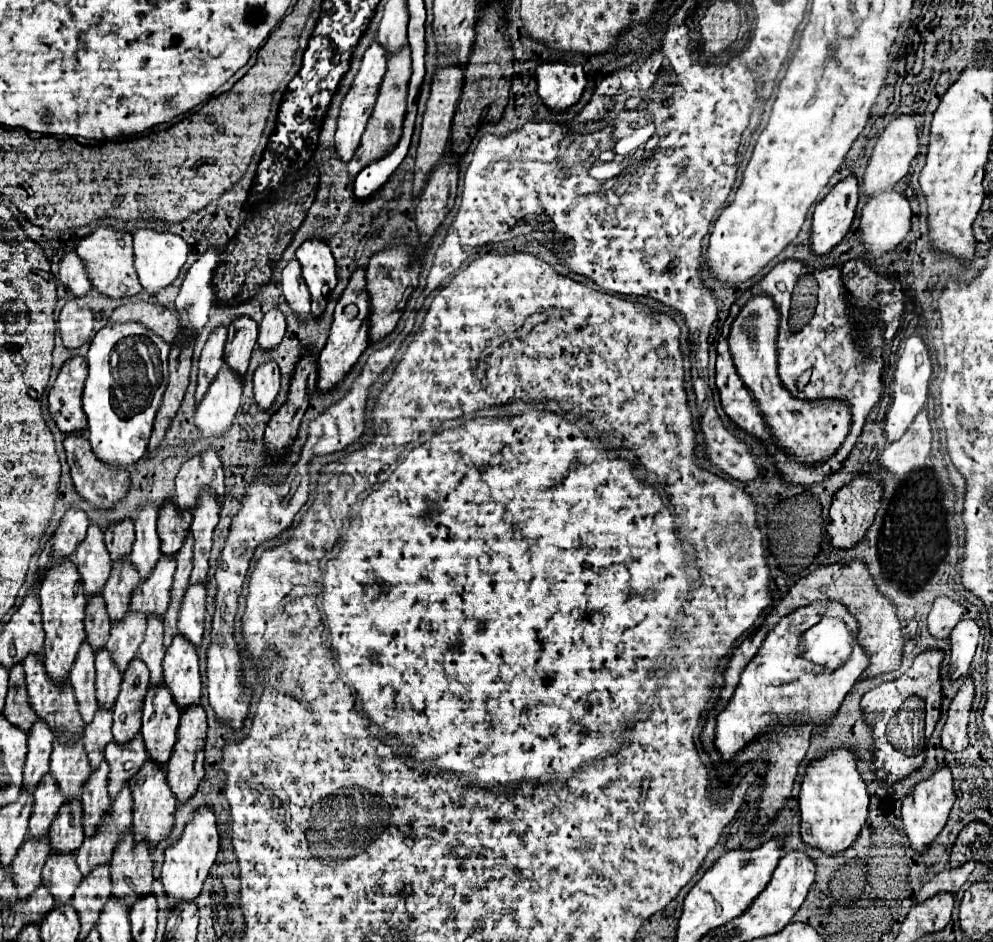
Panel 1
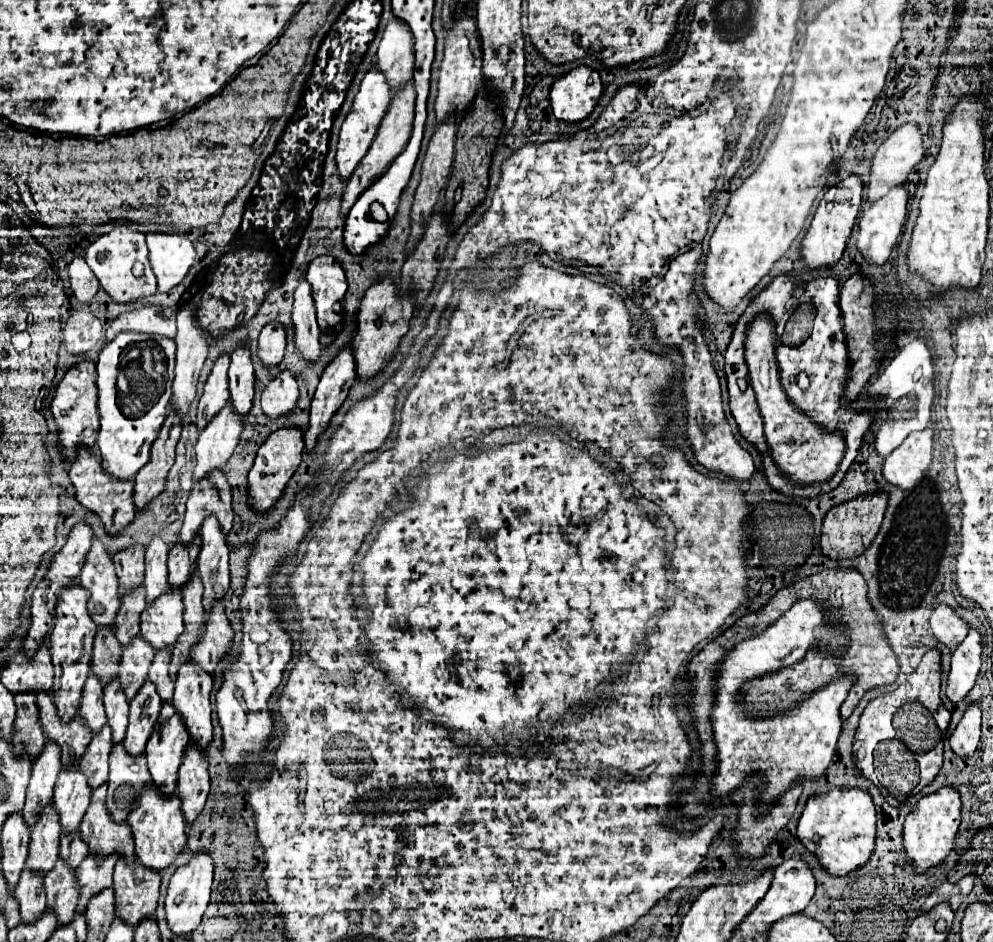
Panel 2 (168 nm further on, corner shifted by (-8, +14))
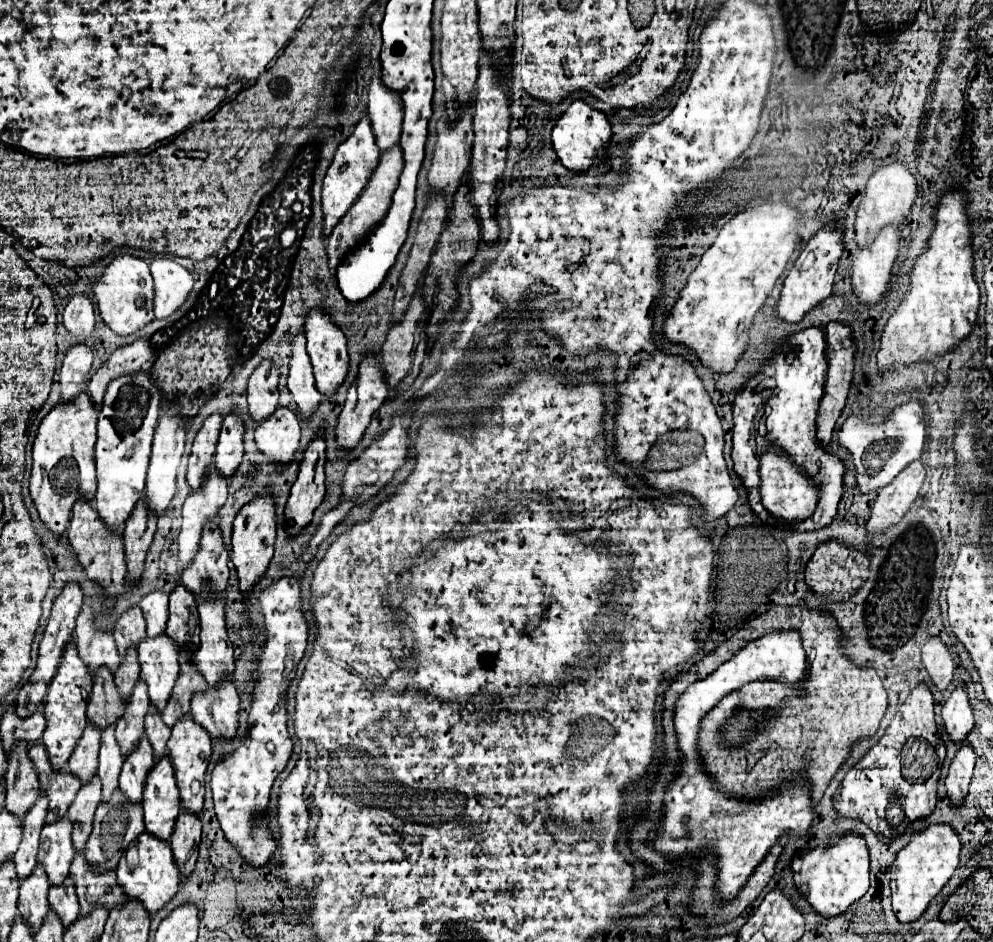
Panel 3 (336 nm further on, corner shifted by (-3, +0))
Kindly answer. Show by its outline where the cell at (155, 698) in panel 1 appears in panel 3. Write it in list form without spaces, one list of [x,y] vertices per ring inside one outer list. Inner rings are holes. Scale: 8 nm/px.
[[[162,756],[162,760],[158,760],[150,770],[144,784],[142,806],[146,832],[168,840],[174,830],[174,820],[180,814],[178,786],[170,756]]]

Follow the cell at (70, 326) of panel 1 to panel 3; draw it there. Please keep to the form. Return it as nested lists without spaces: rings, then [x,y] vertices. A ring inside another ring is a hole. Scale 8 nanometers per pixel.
[[[74,344],[68,348],[64,362],[60,366],[60,386],[62,386],[62,402],[72,400],[80,392],[86,392],[90,368],[94,360],[94,350],[86,344]]]

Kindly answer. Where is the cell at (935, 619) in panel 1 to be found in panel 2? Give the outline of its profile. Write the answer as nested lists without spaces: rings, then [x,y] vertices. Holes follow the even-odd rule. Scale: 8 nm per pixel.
[[[945,604],[937,606],[931,614],[929,626],[933,630],[933,636],[937,642],[941,642],[943,646],[947,646],[951,652],[965,640],[969,626],[967,622],[963,622],[957,612]]]

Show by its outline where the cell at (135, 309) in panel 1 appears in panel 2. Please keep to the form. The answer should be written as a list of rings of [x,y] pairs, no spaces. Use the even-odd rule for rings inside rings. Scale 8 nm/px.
[[[147,306],[135,312],[121,314],[117,320],[113,320],[113,324],[105,332],[105,344],[111,342],[119,332],[145,332],[145,334],[173,340],[177,334],[177,326],[175,320],[161,316],[159,308]]]

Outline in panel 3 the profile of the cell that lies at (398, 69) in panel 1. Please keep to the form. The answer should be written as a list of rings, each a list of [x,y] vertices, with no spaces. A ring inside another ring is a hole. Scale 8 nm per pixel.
[[[394,144],[394,148],[392,148],[390,152],[386,152],[386,156],[380,156],[378,168],[374,168],[374,176],[370,178],[370,184],[366,184],[366,192],[362,192],[362,196],[358,196],[358,200],[352,204],[350,212],[346,212],[346,216],[342,216],[342,220],[336,224],[334,232],[328,236],[326,252],[328,252],[332,276],[334,276],[334,272],[336,272],[338,262],[344,258],[344,254],[346,254],[354,244],[358,244],[358,242],[384,218],[384,214],[386,214],[386,210],[388,210],[388,206],[390,206],[390,200],[392,200],[394,188],[398,186],[398,178],[400,178],[402,168],[404,168],[402,148],[400,148],[400,144]]]

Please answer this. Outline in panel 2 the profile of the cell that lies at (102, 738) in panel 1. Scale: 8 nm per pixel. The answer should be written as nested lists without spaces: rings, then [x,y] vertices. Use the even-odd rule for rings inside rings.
[[[107,726],[91,740],[87,754],[79,762],[79,770],[87,776],[87,784],[91,790],[99,788],[101,784],[107,782],[107,758],[111,752],[111,732]]]

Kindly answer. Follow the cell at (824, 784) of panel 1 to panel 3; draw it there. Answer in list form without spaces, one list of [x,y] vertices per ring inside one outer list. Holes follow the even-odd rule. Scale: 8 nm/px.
[[[846,832],[832,838],[830,846],[828,842],[822,842],[818,848],[804,848],[794,856],[792,872],[796,888],[814,906],[814,910],[822,916],[836,916],[868,892],[870,856],[866,840],[858,832]]]

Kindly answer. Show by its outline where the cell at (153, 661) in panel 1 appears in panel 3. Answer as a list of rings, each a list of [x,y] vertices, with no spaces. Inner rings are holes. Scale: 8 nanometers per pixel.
[[[154,708],[146,714],[146,736],[154,748],[154,760],[160,760],[164,754],[168,754],[166,742],[170,738],[170,728],[162,722],[160,712],[154,712]]]

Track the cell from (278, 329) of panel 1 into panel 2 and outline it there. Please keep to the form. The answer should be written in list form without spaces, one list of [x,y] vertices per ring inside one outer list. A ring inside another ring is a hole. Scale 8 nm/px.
[[[267,324],[259,334],[259,360],[265,368],[275,368],[281,364],[285,354],[285,328],[279,324]]]

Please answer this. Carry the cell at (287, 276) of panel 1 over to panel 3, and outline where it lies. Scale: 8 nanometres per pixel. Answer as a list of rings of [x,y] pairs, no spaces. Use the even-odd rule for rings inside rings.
[[[298,332],[290,340],[290,348],[292,360],[288,374],[288,390],[292,392],[292,398],[298,404],[302,418],[308,418],[324,400],[324,396],[318,392],[318,388],[314,388],[314,372],[310,368],[310,358],[306,356],[306,334]]]

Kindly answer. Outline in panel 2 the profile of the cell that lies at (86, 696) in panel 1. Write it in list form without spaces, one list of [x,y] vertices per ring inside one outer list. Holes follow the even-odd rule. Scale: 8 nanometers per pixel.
[[[93,674],[85,682],[79,716],[85,722],[85,726],[91,730],[91,734],[97,734],[107,724],[103,708],[103,686],[99,680],[93,678]]]

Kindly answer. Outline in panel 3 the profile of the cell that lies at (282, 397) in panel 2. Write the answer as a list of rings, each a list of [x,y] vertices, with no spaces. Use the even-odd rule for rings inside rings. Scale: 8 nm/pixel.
[[[280,406],[274,416],[268,416],[262,424],[258,424],[254,438],[258,450],[268,456],[268,462],[292,462],[300,442],[300,420],[290,408]]]

